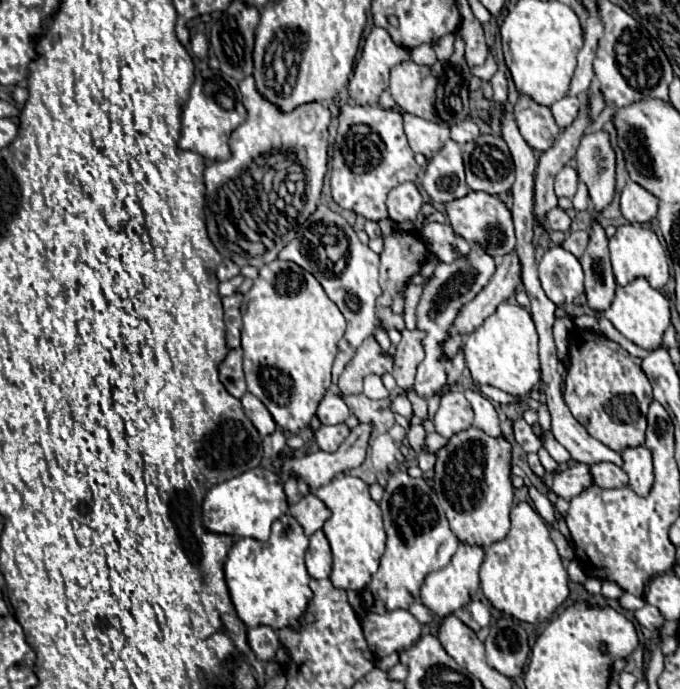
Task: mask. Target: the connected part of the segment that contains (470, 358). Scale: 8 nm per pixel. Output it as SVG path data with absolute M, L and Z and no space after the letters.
M499 304L497 312L489 316L469 338L465 338L463 354L475 382L495 386L507 394L527 396L541 380L535 324L531 314L519 304Z

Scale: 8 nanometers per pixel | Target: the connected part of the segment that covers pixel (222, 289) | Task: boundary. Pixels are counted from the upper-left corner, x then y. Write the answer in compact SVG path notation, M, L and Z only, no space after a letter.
M239 274L239 276L235 276L235 278L227 280L227 282L221 282L221 284L219 284L219 294L221 294L221 296L231 296L231 294L241 286L243 280L245 280L245 276Z

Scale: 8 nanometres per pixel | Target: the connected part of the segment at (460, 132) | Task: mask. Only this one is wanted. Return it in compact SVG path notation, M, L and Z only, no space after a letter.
M463 120L455 126L451 126L451 140L455 140L457 144L465 144L465 142L471 142L479 136L479 128L473 120Z

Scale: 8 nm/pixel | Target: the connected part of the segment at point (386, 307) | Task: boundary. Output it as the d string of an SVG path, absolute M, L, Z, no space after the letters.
M393 232L391 236L385 238L385 250L381 254L381 278L379 278L383 294L377 300L377 316L379 316L381 326L385 330L389 330L389 328L403 330L405 328L403 314L393 314L391 312L391 302L393 302L395 294L399 292L399 288L405 286L405 280L421 270L425 258L427 258L427 246L425 246L423 238L419 234L415 234L415 232Z

